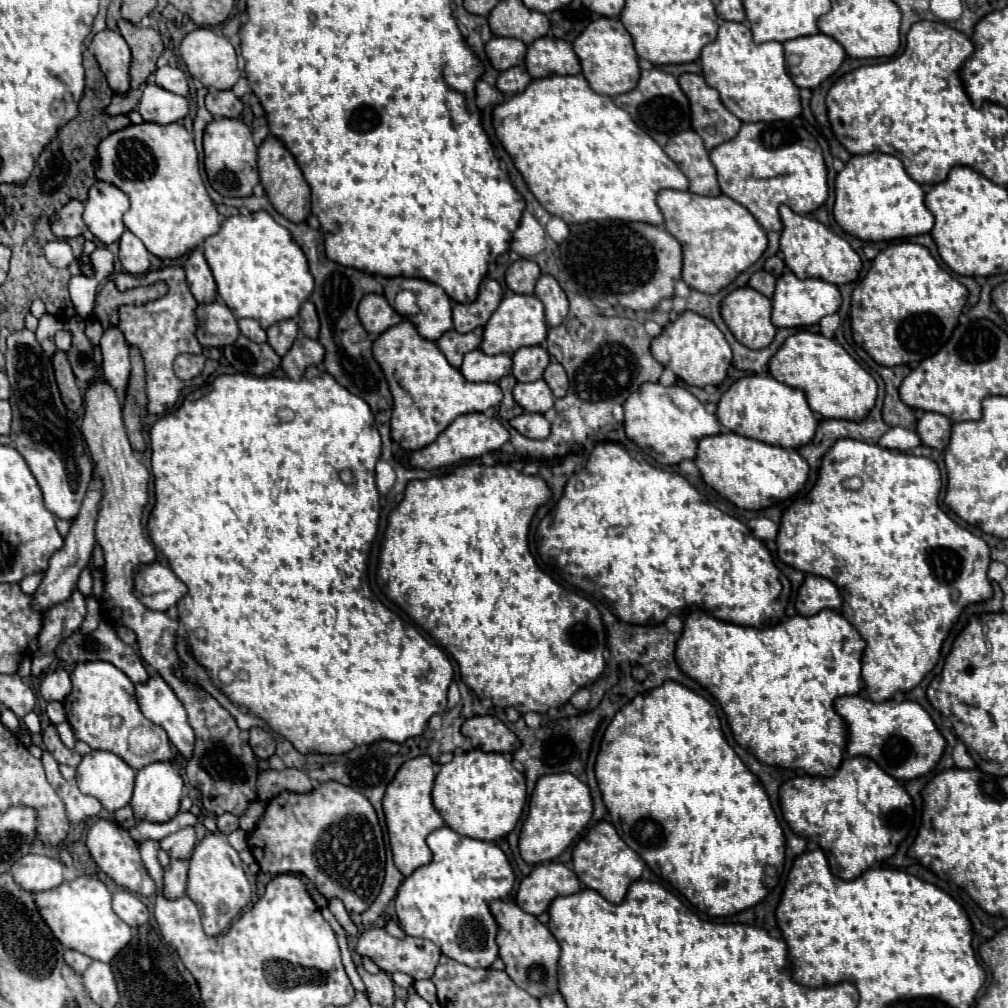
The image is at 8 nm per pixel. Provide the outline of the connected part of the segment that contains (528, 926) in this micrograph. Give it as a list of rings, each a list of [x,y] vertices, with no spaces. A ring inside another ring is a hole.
[[[507,899],[491,901],[489,909],[499,925],[499,933],[495,939],[499,945],[499,957],[503,959],[505,971],[513,979],[513,983],[537,999],[549,993],[555,993],[557,991],[557,961],[559,961],[561,949],[555,937],[551,935],[551,931],[543,923],[539,923],[535,915],[521,911],[513,901],[507,901]]]

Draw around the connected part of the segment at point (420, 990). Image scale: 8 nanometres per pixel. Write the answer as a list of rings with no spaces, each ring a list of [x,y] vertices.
[[[427,979],[427,981],[413,981],[413,989],[417,995],[421,995],[425,1001],[435,1003],[437,995],[435,995],[435,985]]]

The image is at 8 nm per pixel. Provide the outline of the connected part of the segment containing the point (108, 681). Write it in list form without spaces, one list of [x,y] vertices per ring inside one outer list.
[[[87,661],[87,663],[79,663],[73,669],[71,681],[73,681],[73,691],[65,697],[63,707],[67,713],[67,721],[71,723],[75,737],[79,741],[85,741],[91,749],[105,749],[123,757],[123,761],[127,761],[127,765],[131,765],[135,771],[139,771],[143,765],[149,765],[153,761],[173,759],[173,751],[169,747],[171,743],[165,735],[161,735],[161,747],[149,757],[139,757],[129,751],[127,737],[131,729],[139,725],[153,727],[153,723],[145,719],[145,715],[141,713],[135,695],[135,685],[123,671],[119,671],[115,665],[107,661]]]

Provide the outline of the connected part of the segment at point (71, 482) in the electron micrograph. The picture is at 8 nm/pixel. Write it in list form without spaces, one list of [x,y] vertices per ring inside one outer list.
[[[29,329],[15,331],[7,337],[5,359],[7,377],[11,383],[9,403],[13,407],[13,425],[9,437],[13,439],[15,449],[23,455],[31,473],[35,475],[43,491],[45,507],[55,517],[73,521],[89,489],[93,463],[91,457],[85,453],[81,431],[75,427],[73,421],[67,419],[67,411],[55,383],[51,359],[43,353],[33,331]]]

